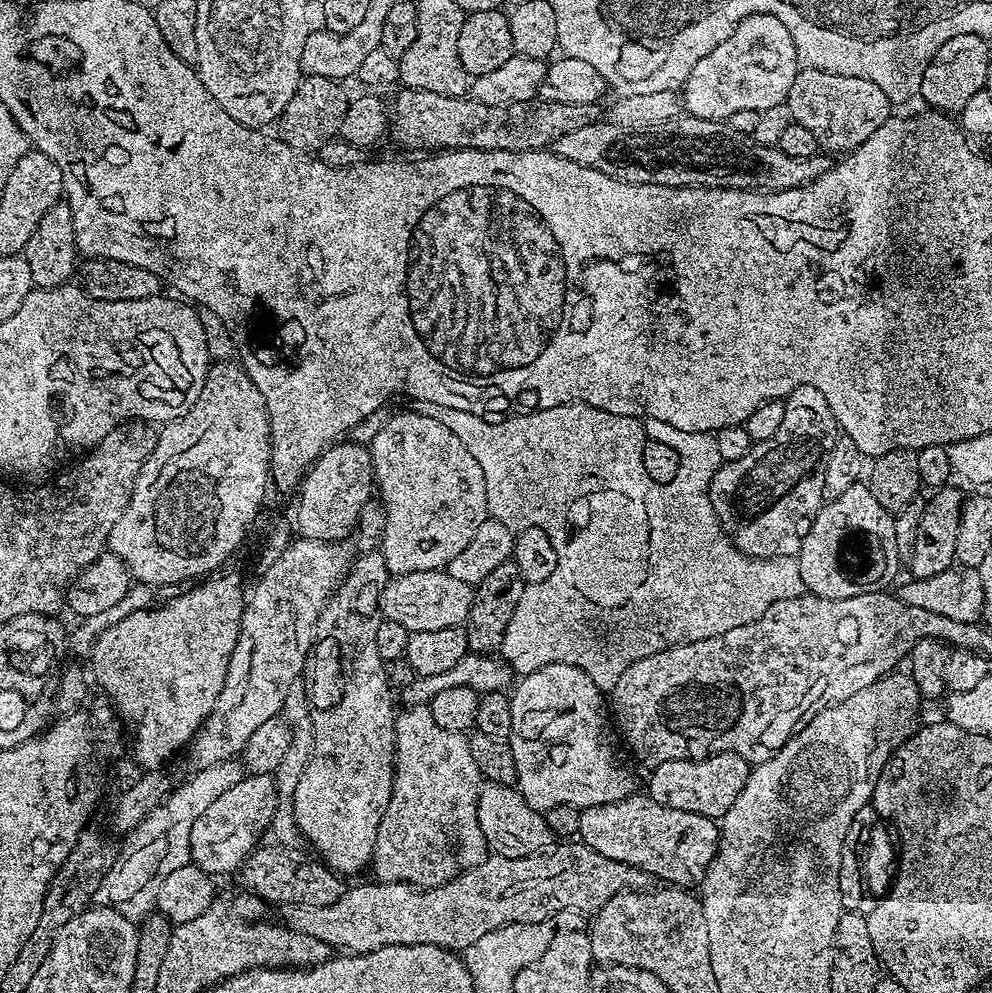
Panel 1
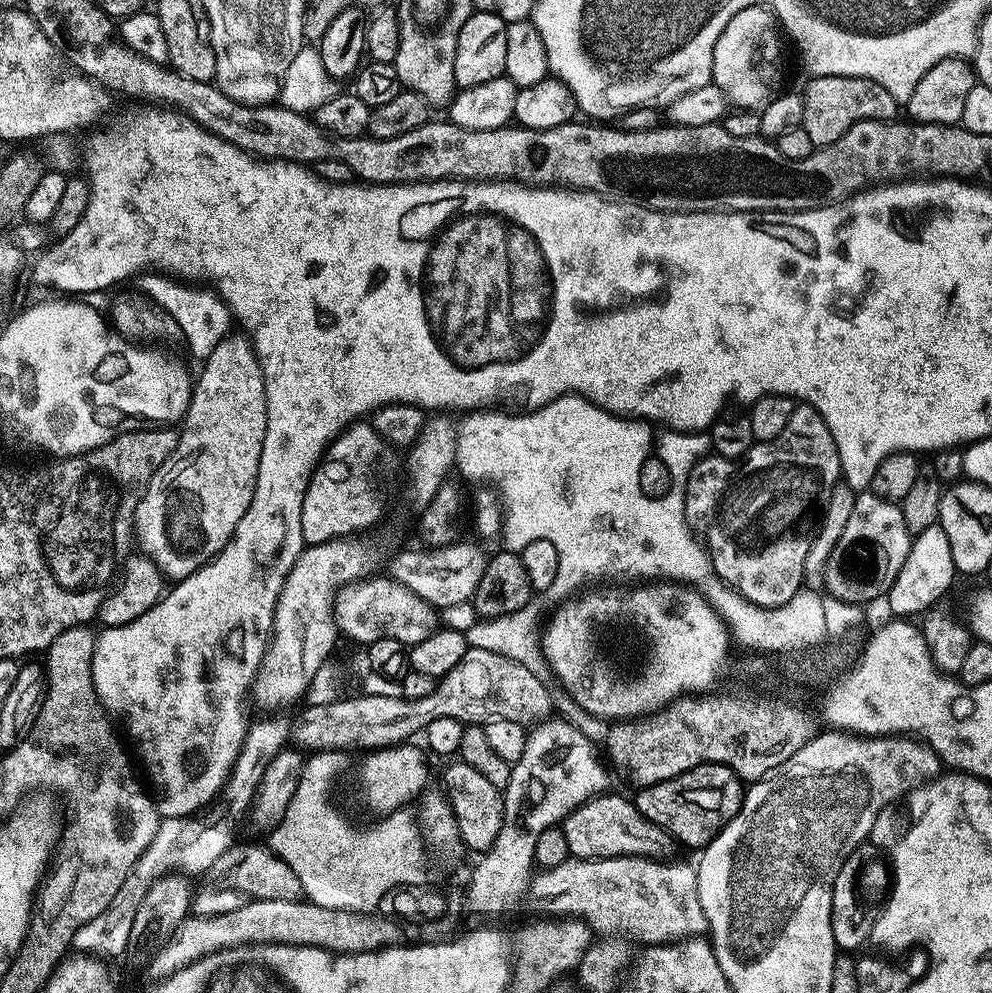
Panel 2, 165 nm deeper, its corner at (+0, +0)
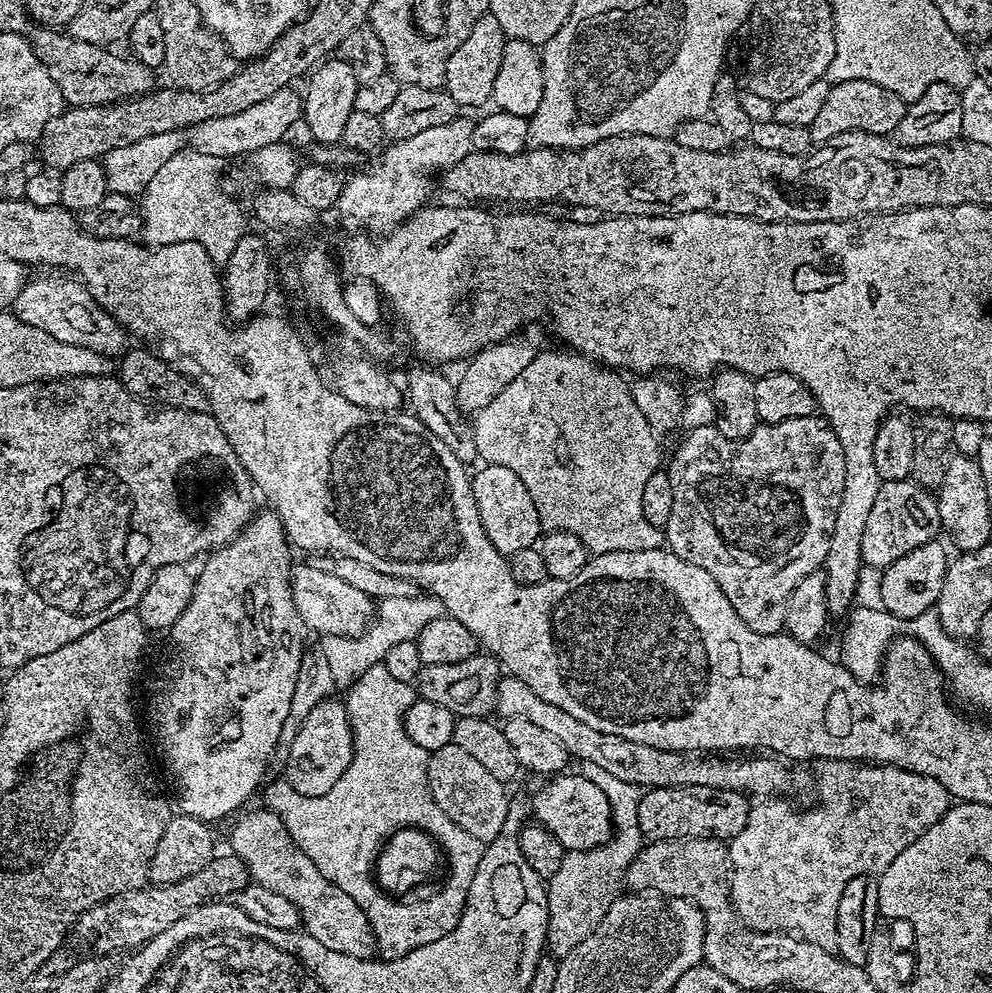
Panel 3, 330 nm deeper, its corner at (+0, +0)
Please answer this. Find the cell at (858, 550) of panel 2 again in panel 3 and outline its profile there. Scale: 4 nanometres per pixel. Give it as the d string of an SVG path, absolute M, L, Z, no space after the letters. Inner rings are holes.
M911 478L883 481L870 506L870 514L866 517L866 530L862 530L860 559L867 567L869 564L870 567L877 568L877 570L889 568L894 562L898 562L898 558L902 558L902 554L910 554L910 550L930 542L940 531L940 515L936 505L936 496L929 489L914 483Z

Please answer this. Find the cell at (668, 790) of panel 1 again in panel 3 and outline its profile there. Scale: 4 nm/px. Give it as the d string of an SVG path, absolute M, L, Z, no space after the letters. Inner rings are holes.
M684 784L680 788L650 788L638 802L638 826L645 841L731 841L746 826L750 804L741 793Z

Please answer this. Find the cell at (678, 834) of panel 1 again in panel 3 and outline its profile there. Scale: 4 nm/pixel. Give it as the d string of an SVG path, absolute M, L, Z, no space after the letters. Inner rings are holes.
M557 774L536 792L530 804L530 812L536 815L535 823L548 828L568 852L586 852L600 848L612 837L612 807L606 802L606 794L594 786L583 774L568 776Z

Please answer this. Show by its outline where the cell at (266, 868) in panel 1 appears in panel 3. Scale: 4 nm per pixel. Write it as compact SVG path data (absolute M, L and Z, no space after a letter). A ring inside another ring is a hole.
M234 854L227 855L217 855L198 874L192 874L173 884L145 886L104 901L80 916L74 929L75 935L89 940L100 954L115 953L115 948L134 950L147 944L155 936L162 934L162 930L170 930L174 922L186 918L194 910L235 897L237 892L247 887L250 883L247 866Z

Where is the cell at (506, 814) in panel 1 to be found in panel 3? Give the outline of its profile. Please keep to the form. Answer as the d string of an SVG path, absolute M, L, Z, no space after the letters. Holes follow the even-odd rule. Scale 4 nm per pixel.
M457 744L442 746L442 750L431 753L428 758L428 789L434 802L466 834L487 842L498 838L506 822L510 797L504 793L505 781L494 778L475 758Z

